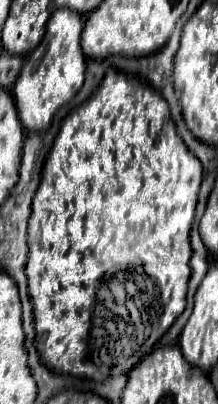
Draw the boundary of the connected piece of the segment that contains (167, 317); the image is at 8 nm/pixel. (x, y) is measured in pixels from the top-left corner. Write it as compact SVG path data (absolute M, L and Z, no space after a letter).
M108 70L106 78L102 80L100 88L82 104L78 106L62 124L54 146L48 154L44 164L42 182L32 202L32 214L28 222L28 292L32 296L32 312L34 312L34 328L36 328L36 350L40 358L52 372L58 374L72 374L78 378L88 378L96 382L104 382L110 376L128 374L142 356L152 352L152 346L168 332L174 320L186 308L186 292L190 280L190 228L194 222L194 210L198 200L198 190L202 182L202 164L188 152L186 144L180 140L176 126L170 116L170 108L164 96L156 94L148 86L128 80L124 74L116 70Z

